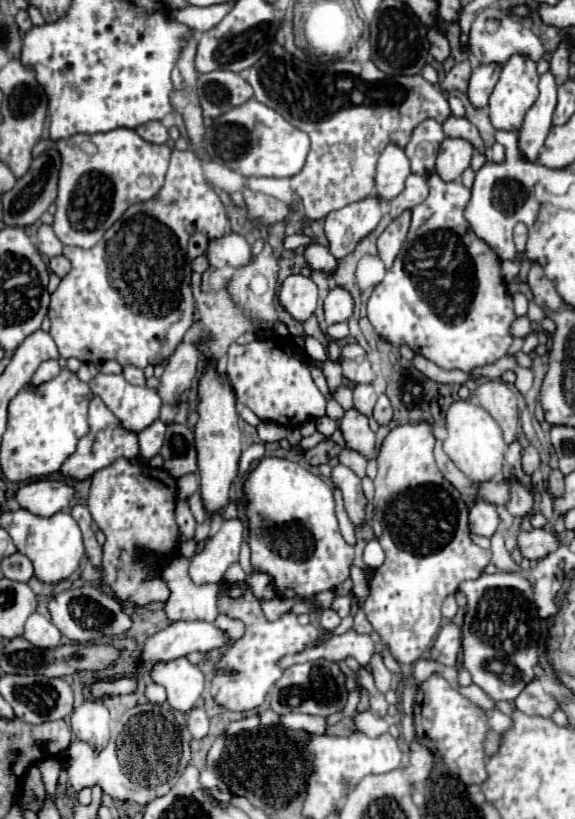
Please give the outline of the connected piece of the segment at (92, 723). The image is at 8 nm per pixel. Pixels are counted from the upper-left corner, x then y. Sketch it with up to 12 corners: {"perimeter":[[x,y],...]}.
{"perimeter":[[102,700],[72,712],[72,732],[94,748],[110,740],[110,714]]}

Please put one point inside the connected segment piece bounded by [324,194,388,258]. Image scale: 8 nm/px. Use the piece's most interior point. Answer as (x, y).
(344, 228)

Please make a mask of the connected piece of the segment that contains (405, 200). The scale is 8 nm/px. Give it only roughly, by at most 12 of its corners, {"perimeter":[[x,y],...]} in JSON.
{"perimeter":[[410,174],[390,200],[390,216],[412,210],[428,198],[426,176]]}

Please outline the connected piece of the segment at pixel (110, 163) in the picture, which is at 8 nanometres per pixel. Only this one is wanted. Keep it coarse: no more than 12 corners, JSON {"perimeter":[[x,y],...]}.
{"perimeter":[[134,130],[56,142],[54,232],[92,248],[164,184],[170,148]]}

